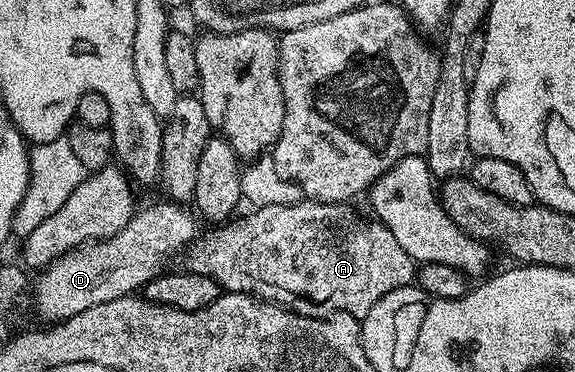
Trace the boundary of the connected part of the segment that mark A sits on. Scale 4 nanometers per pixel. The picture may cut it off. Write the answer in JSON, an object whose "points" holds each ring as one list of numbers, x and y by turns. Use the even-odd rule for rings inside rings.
{"points":[[309,199,300,200,294,205,257,207,247,217,239,221,231,220,217,228,220,230,214,236,199,238,185,250,184,258,190,264,187,265,189,272,208,275,218,284,219,290,248,293,305,317,351,313,353,317,365,319,368,311,372,311,382,297,409,286,415,280,416,263,408,251,396,243,396,235,392,235,392,231,388,231,381,221,369,216,361,217,350,208,346,203,333,205]]}

